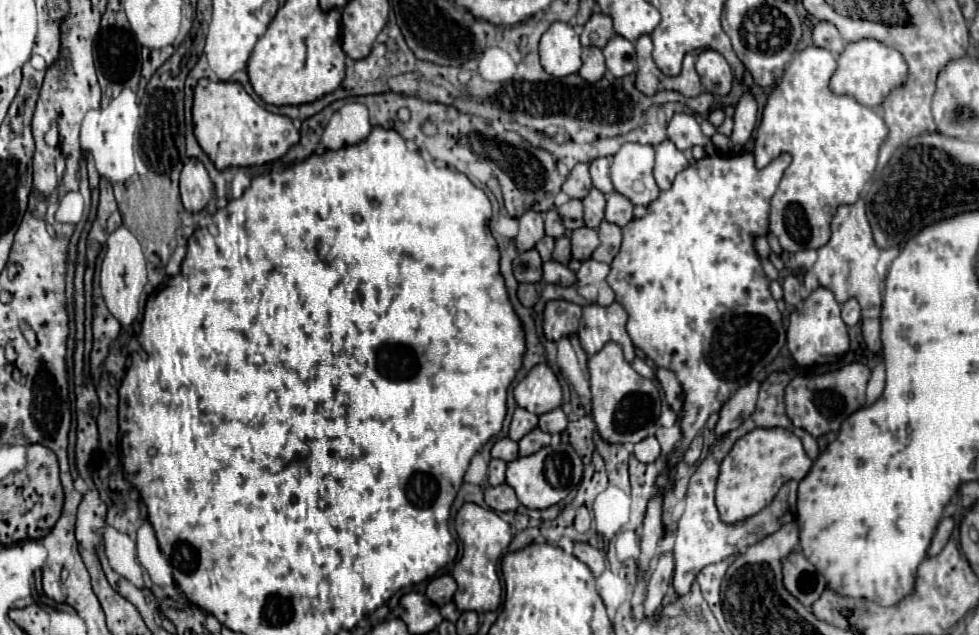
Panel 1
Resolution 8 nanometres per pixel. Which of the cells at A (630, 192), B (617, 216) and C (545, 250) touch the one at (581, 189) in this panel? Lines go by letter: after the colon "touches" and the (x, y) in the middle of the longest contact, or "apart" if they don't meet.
A: apart
B: apart
C: apart

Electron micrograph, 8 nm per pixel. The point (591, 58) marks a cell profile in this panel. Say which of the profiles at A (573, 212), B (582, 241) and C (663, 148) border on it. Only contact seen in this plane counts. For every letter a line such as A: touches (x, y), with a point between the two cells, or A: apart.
A: apart
B: apart
C: apart

